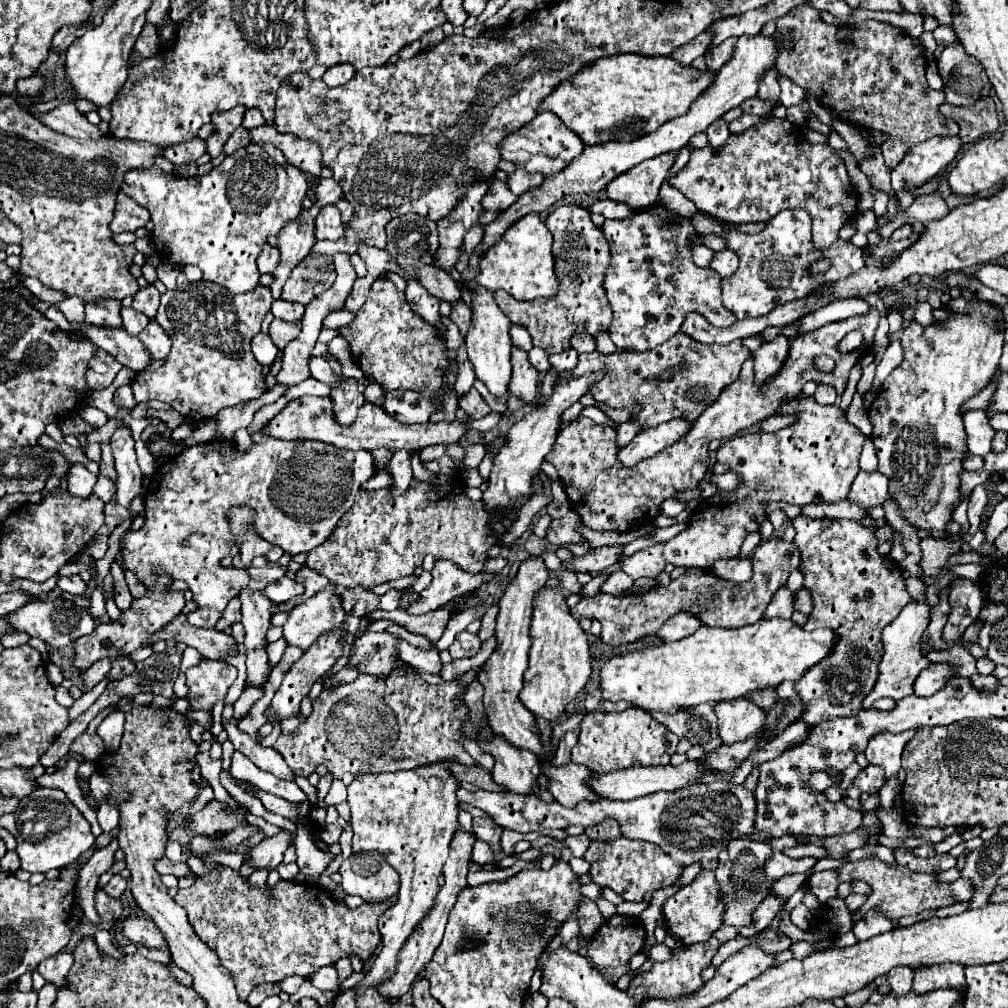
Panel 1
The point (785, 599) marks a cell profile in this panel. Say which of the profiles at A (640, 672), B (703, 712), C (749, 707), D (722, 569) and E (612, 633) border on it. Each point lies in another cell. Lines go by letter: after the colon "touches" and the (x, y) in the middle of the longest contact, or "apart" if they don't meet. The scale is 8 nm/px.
A: touches (776, 616)
B: apart
C: apart
D: apart
E: touches (772, 598)

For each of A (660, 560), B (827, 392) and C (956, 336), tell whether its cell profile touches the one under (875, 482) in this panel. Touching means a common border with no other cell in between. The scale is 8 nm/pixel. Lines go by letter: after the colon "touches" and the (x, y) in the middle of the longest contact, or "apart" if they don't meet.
A: touches (852, 484)
B: apart
C: touches (887, 480)

